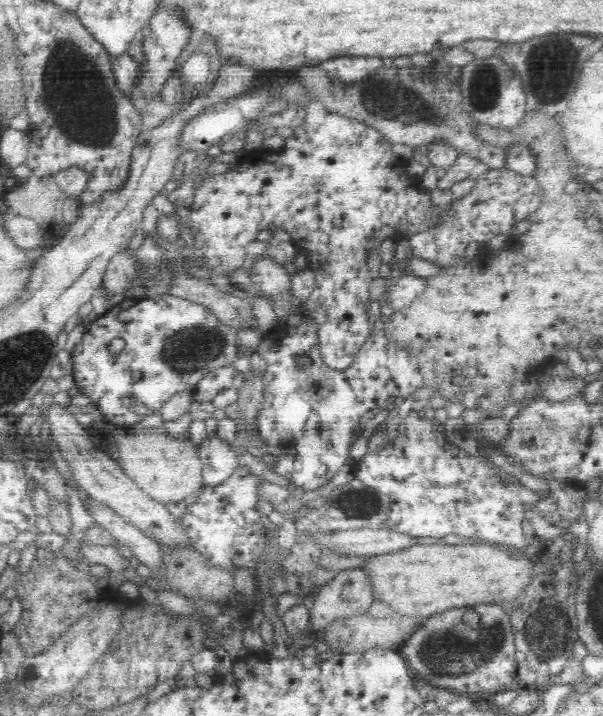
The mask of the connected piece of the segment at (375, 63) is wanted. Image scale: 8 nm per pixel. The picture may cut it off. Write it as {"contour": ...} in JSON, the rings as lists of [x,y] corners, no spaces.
{"contour":[[[342,56],[342,58],[322,62],[322,69],[335,80],[342,83],[354,83],[368,77],[373,70],[379,69],[382,62],[386,62],[382,57]]]}

